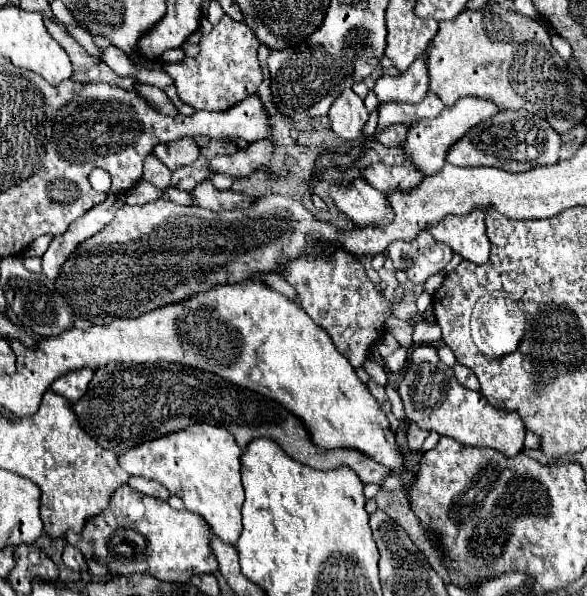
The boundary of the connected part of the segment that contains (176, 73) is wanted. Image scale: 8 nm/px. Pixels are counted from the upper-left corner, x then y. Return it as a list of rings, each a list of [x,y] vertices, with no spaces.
[[[222,17],[220,23],[200,39],[200,53],[194,59],[186,57],[182,63],[162,65],[162,71],[176,81],[180,99],[194,109],[226,111],[238,101],[244,101],[248,95],[256,93],[258,85],[262,83],[262,73],[256,59],[258,45],[260,41],[244,21],[238,23],[230,17]]]

